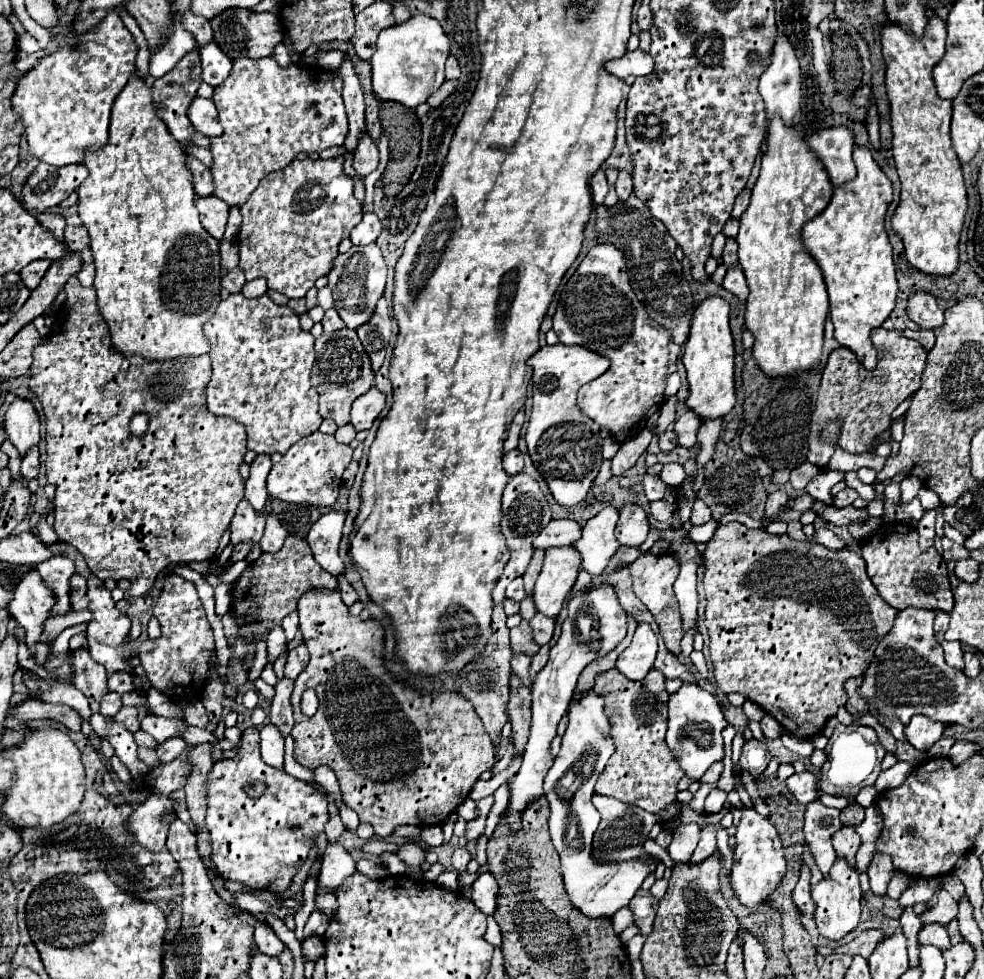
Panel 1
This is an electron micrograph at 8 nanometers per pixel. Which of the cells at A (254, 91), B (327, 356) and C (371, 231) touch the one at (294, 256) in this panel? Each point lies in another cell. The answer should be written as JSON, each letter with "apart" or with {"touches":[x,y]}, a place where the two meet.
{"A":{"touches":[264,178]},"B":"apart","C":{"touches":[356,224]}}

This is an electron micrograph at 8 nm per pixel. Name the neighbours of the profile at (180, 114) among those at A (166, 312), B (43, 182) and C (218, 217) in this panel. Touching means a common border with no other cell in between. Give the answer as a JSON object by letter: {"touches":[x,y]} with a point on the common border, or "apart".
{"A":{"touches":[163,119]},"B":"apart","C":"apart"}

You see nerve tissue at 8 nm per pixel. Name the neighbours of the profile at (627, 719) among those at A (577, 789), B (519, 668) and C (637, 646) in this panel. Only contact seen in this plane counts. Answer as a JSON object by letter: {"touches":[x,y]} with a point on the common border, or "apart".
{"A":{"touches":[610,735]},"B":"apart","C":{"touches":[630,678]}}

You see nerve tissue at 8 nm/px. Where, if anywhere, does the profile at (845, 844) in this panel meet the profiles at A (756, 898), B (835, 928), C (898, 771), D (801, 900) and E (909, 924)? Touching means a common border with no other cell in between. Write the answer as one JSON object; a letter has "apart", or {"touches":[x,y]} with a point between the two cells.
{"A":"apart","B":{"touches":[847,863]},"C":"apart","D":"apart","E":"apart"}

